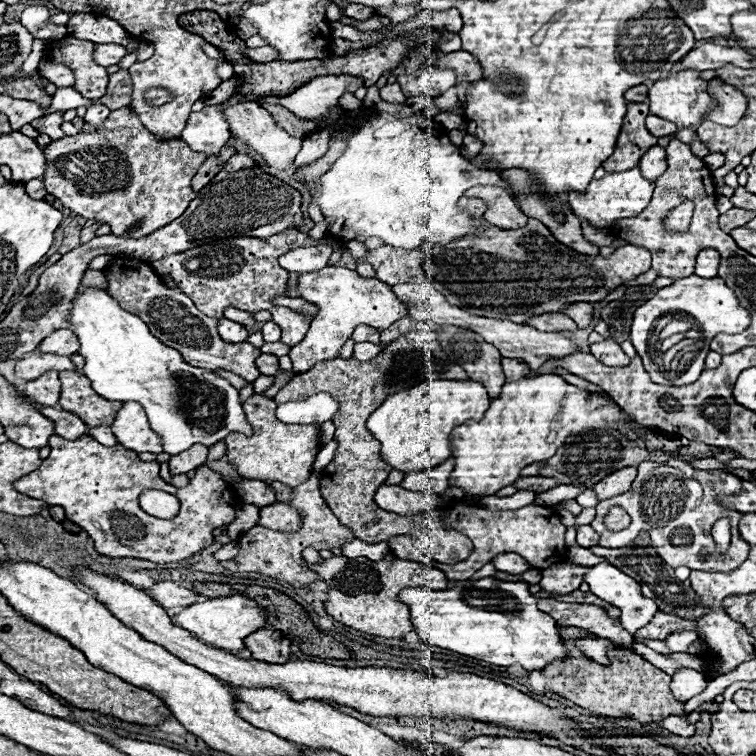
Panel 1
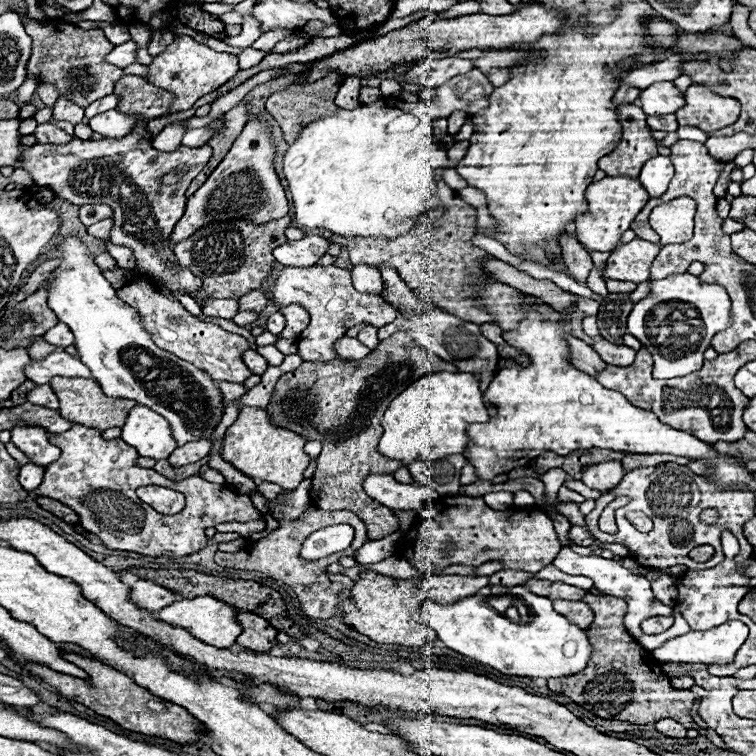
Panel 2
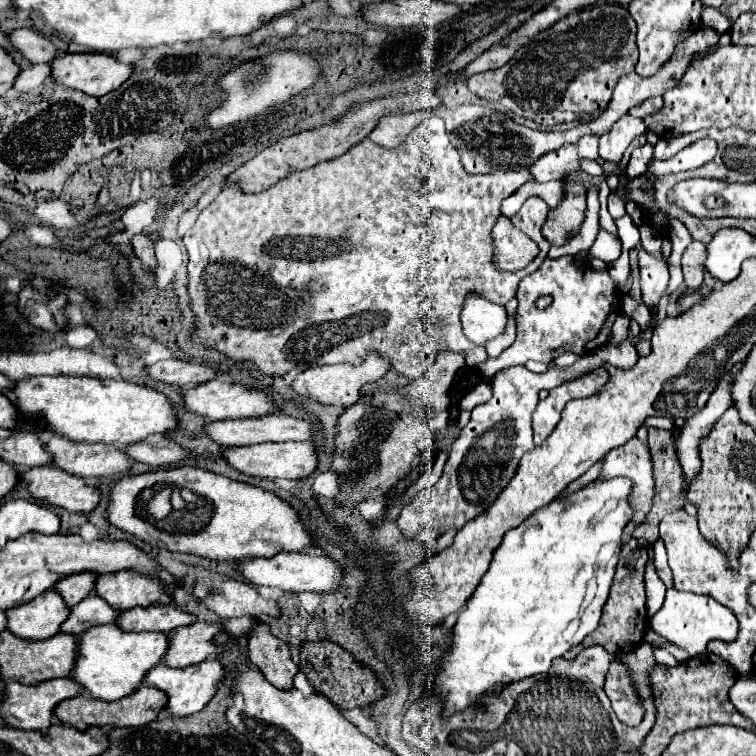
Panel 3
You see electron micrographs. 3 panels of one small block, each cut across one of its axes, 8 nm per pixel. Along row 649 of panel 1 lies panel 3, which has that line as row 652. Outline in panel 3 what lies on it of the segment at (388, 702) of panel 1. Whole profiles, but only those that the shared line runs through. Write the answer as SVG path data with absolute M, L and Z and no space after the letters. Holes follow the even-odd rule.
M202 620L176 628L174 632L168 632L170 648L166 650L164 664L174 668L184 668L190 664L204 662L212 654L220 654L222 650L212 644L212 636L220 632L220 624L206 624Z

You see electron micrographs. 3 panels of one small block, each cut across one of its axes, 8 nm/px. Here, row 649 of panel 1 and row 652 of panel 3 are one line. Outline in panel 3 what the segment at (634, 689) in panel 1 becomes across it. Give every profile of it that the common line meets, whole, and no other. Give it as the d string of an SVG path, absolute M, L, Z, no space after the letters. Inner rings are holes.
M628 542L628 544L622 546L622 554L620 554L618 568L616 568L616 574L614 574L614 584L612 584L610 596L608 596L608 600L602 608L602 620L600 620L598 628L594 632L590 632L590 636L586 636L586 640L582 644L578 644L578 648L572 648L570 652L566 652L564 658L572 658L572 656L576 656L576 652L580 648L592 646L592 644L598 644L612 654L626 654L642 642L644 628L648 624L646 594L644 594L646 562L648 562L648 554L646 554L644 546L640 546L638 542Z

